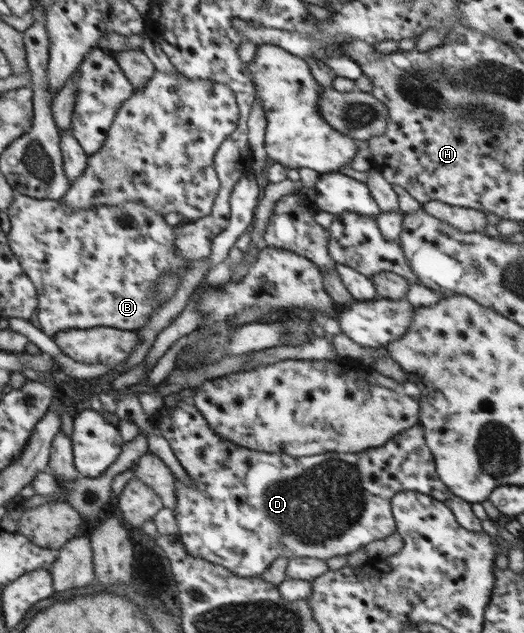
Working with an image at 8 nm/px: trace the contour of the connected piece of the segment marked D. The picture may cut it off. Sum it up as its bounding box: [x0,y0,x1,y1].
[155,402,483,577]

